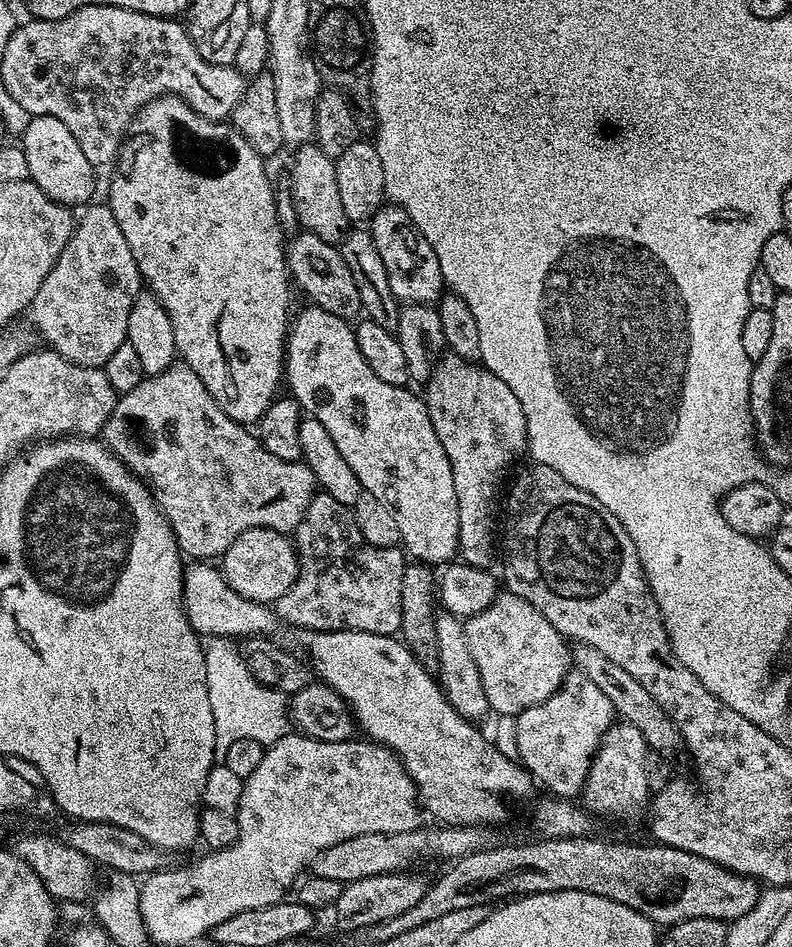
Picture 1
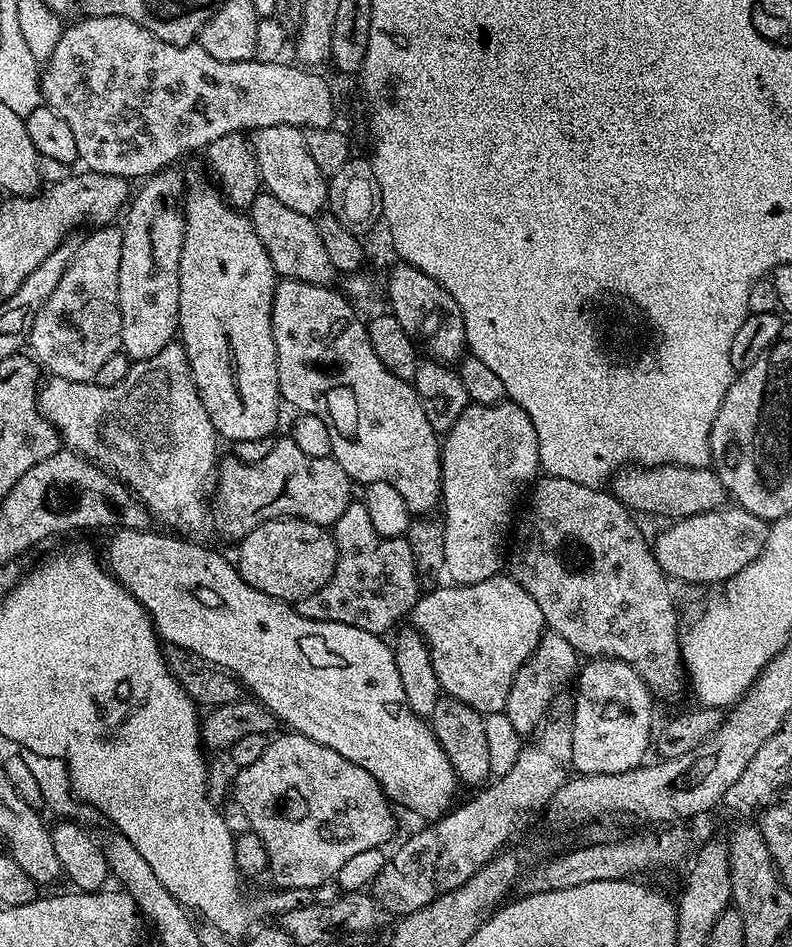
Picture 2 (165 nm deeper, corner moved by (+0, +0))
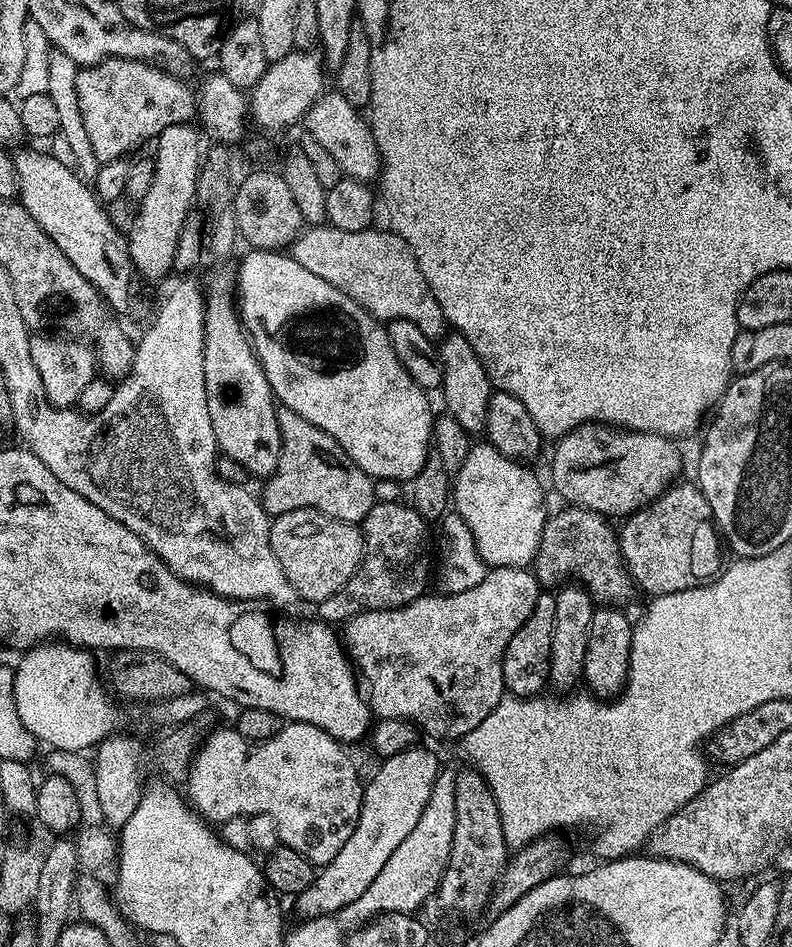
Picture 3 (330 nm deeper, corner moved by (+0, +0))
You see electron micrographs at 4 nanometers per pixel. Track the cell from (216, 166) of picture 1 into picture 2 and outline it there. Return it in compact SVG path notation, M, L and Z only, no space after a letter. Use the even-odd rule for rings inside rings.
M196 180L186 188L186 223L184 225L184 245L180 259L180 327L179 339L188 355L192 377L196 383L198 394L202 398L202 406L206 406L206 414L210 414L210 422L214 426L217 437L228 439L228 442L245 440L246 438L266 438L275 433L276 423L280 420L282 397L278 382L278 362L276 361L276 343L272 333L272 296L276 293L278 277L270 262L270 254L266 254L266 246L262 246L262 238L254 234L252 223L243 211L237 210L227 203L219 191L211 183L203 184Z

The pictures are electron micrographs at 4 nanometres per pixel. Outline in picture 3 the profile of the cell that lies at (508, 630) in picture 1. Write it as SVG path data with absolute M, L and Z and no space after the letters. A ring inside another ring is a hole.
M493 568L485 571L478 586L462 590L462 594L425 594L401 608L363 612L347 621L342 628L342 643L348 659L358 669L358 680L373 717L406 720L423 735L425 732L436 740L459 741L469 736L506 695L502 678L504 651L518 626L530 618L541 591L535 571Z

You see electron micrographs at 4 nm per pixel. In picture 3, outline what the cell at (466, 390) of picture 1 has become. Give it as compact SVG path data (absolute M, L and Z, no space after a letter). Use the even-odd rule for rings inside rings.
M487 442L473 443L466 462L454 474L451 507L470 526L470 534L489 569L528 568L542 542L549 509L544 509L544 488L525 463L512 460Z

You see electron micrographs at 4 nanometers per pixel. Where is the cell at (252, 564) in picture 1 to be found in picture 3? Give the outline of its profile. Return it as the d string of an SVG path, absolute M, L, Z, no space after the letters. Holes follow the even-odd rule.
M313 508L290 510L270 520L270 550L301 601L321 604L330 594L338 594L358 570L364 557L364 534L355 524L330 518Z

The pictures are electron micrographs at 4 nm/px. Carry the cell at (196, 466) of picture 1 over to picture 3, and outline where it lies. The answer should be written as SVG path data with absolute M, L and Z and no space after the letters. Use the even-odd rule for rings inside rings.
M277 407L280 431L280 457L274 474L263 481L262 503L269 517L281 516L290 510L313 508L335 520L359 525L377 504L372 477L359 466L314 422L306 422L302 414Z

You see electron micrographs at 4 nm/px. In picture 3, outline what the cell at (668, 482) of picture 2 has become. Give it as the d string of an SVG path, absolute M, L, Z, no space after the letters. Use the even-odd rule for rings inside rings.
M583 424L580 428L575 428L574 431L567 432L565 436L559 437L559 439L555 441L555 444L556 449L552 452L552 484L556 487L557 494L569 505L585 508L591 512L598 512L605 518L613 518L612 516L627 518L631 516L632 513L638 511L638 509L655 502L663 492L667 492L673 484L677 483L679 477L676 475L680 472L680 452L672 445L675 443L673 443L669 437L659 436L653 432L630 432L619 428L613 428L606 424Z

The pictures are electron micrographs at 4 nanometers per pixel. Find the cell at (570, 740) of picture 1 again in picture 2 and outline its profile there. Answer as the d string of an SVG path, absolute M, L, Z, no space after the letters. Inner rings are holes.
M548 630L538 642L534 654L520 667L518 674L512 679L508 691L508 700L504 704L504 715L510 718L510 726L514 726L516 735L528 738L539 729L542 721L549 715L548 707L556 696L556 691L563 684L571 685L578 672L578 653L562 634Z

